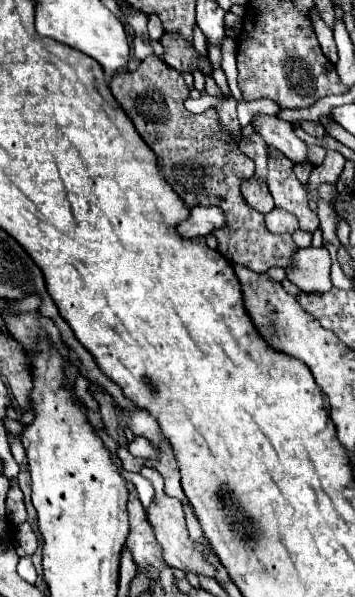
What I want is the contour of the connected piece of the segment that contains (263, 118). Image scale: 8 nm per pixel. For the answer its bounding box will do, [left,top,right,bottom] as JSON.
[253,114,307,162]

